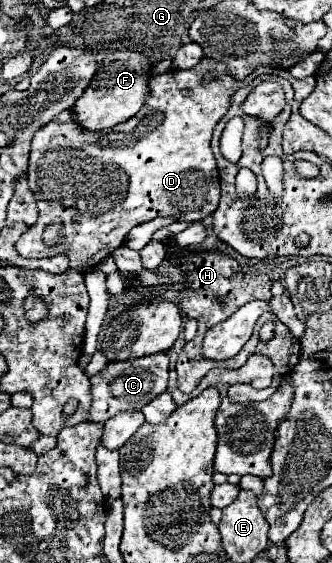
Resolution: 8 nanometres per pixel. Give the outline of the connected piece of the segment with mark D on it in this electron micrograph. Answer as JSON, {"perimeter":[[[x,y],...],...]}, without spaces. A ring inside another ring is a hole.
{"perimeter":[[[204,57],[204,59],[202,59],[196,67],[192,67],[192,69],[186,69],[186,71],[168,71],[168,73],[164,73],[164,75],[158,75],[158,77],[148,79],[148,91],[150,91],[150,95],[148,95],[146,103],[142,105],[142,109],[140,109],[132,119],[128,119],[128,121],[124,121],[124,123],[120,123],[120,125],[116,125],[116,127],[112,127],[112,129],[100,131],[100,133],[90,133],[90,131],[80,129],[80,127],[74,123],[72,111],[62,111],[62,113],[58,113],[48,125],[44,125],[44,127],[34,135],[34,139],[32,139],[32,147],[30,147],[30,169],[28,169],[28,171],[30,171],[30,177],[28,177],[30,189],[34,191],[34,197],[36,197],[36,201],[38,201],[40,215],[38,215],[38,221],[18,239],[16,251],[18,251],[22,257],[30,257],[30,259],[54,257],[54,255],[64,253],[64,255],[68,255],[68,259],[70,259],[70,269],[74,269],[74,271],[86,271],[88,267],[98,265],[98,263],[100,263],[104,257],[108,257],[116,247],[120,247],[120,245],[124,243],[128,231],[130,231],[132,227],[140,225],[140,223],[152,221],[152,219],[156,219],[156,217],[178,217],[178,219],[182,219],[182,221],[192,223],[192,221],[202,221],[206,215],[214,213],[216,207],[218,207],[218,201],[220,201],[220,179],[218,179],[216,159],[214,159],[212,149],[210,149],[212,131],[214,131],[214,127],[218,125],[218,121],[228,113],[232,95],[234,95],[240,87],[250,85],[250,81],[252,81],[254,77],[258,77],[258,75],[262,75],[262,73],[268,73],[268,71],[260,71],[260,67],[258,67],[248,79],[236,81],[236,79],[232,79],[228,73],[224,73],[224,67],[226,67],[224,63]],[[208,73],[214,73],[214,81],[204,83],[202,79],[204,79]],[[54,217],[64,217],[66,243],[64,243],[64,245],[58,245],[58,247],[54,247],[54,249],[50,249],[50,247],[46,247],[46,245],[42,243],[42,233],[44,233],[44,229],[48,227],[48,223],[50,223]]]}

